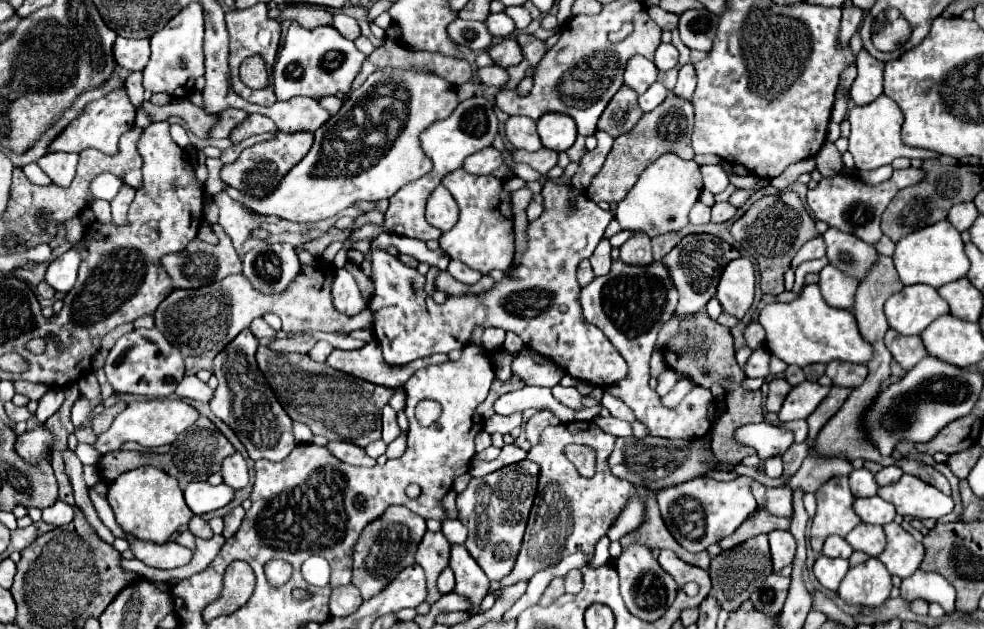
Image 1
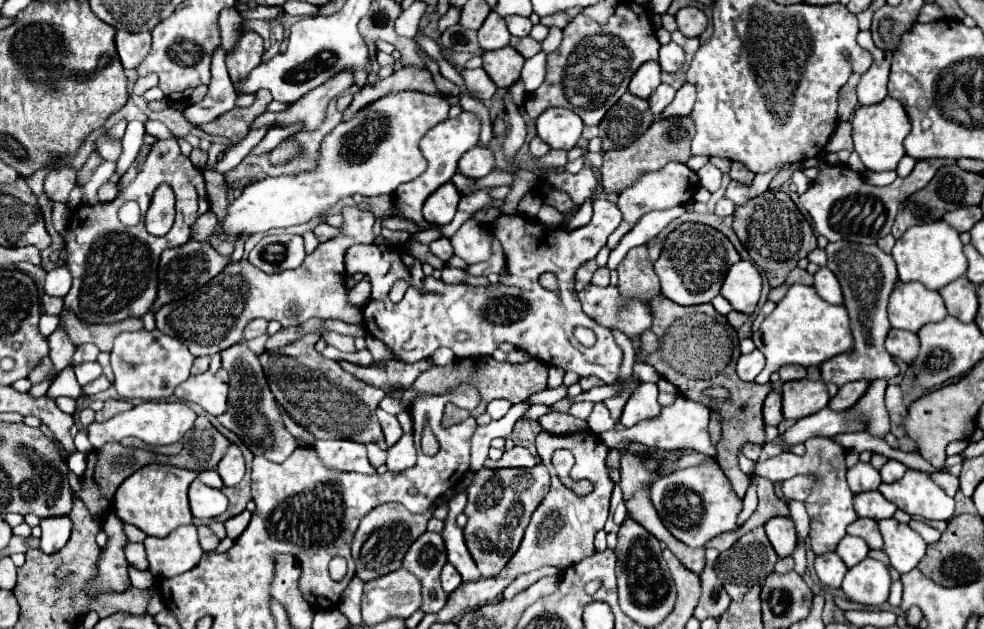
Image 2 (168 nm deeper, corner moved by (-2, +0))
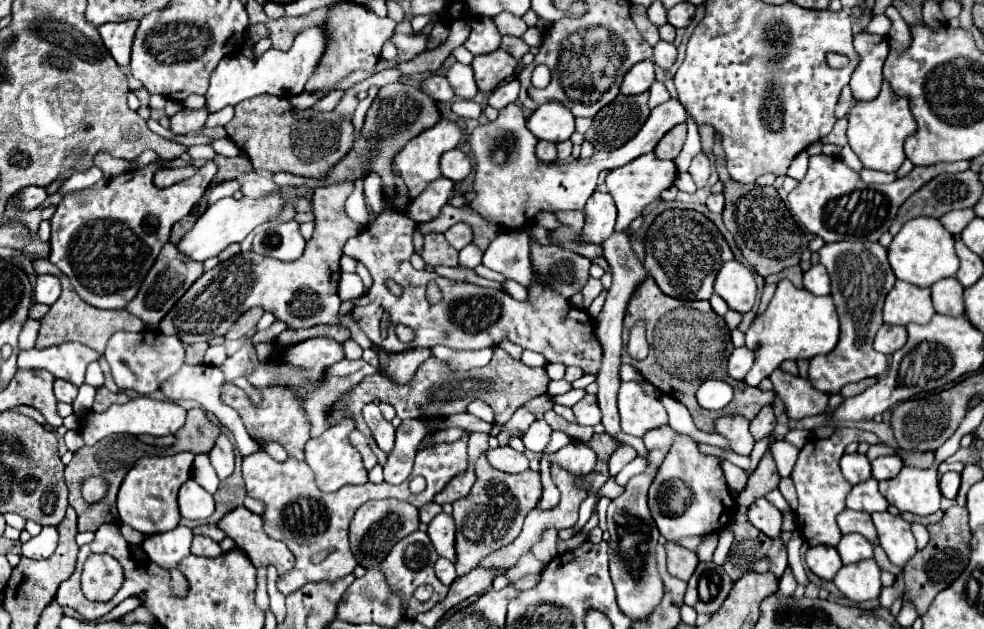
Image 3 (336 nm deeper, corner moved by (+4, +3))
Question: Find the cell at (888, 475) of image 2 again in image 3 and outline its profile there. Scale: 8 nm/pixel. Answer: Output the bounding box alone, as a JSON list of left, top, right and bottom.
[871,455,903,481]

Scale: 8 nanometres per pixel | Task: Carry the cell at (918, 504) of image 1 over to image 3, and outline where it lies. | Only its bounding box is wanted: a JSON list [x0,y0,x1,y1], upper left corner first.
[879,463,941,515]

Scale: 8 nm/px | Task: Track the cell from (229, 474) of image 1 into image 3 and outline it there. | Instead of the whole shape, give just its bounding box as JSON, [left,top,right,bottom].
[209,435,235,479]

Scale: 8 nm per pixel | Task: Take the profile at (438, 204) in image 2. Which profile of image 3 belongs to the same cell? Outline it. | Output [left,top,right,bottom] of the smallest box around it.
[407,177,453,223]

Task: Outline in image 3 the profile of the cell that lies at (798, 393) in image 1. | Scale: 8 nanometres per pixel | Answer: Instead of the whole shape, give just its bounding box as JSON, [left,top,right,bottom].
[771,369,829,419]

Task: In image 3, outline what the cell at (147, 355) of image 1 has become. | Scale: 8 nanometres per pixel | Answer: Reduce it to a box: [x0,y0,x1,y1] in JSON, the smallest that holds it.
[105,329,185,395]

